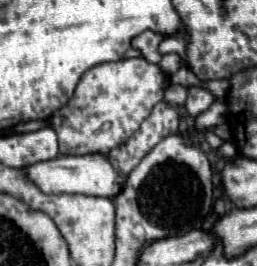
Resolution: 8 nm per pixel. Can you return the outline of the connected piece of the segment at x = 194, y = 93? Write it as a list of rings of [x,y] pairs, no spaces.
[[[192,86],[192,88],[188,88],[186,110],[188,110],[192,116],[198,116],[198,114],[202,114],[204,110],[208,110],[214,100],[216,100],[216,98],[212,96],[210,90],[206,90],[206,88],[202,88],[202,86]]]

